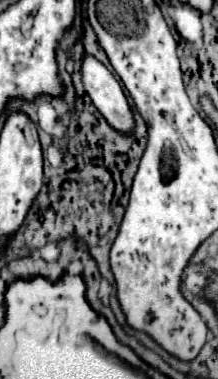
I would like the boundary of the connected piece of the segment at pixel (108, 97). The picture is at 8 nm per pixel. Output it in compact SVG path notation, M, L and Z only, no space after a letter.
M93 56L83 60L81 76L87 94L91 96L101 116L109 122L109 126L119 134L131 136L131 132L135 132L135 120L127 96L123 94L121 82Z

